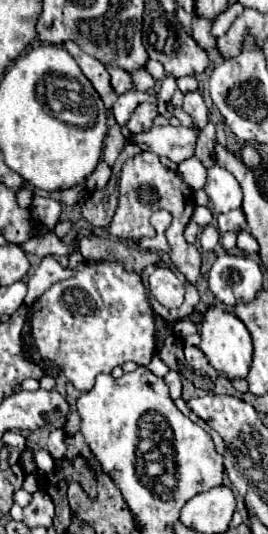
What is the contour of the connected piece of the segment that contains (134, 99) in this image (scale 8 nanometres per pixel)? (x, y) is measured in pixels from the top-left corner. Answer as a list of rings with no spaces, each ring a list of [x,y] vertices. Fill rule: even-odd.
[[[132,90],[132,92],[126,92],[126,94],[118,96],[118,100],[116,100],[116,104],[114,104],[114,110],[112,110],[112,112],[114,112],[114,118],[116,118],[116,122],[120,124],[120,128],[122,128],[122,132],[124,132],[126,138],[132,136],[132,134],[128,132],[128,128],[126,128],[126,122],[130,120],[134,108],[136,108],[140,102],[154,102],[154,104],[156,104],[156,96],[148,96],[148,94],[144,94],[144,92]]]

